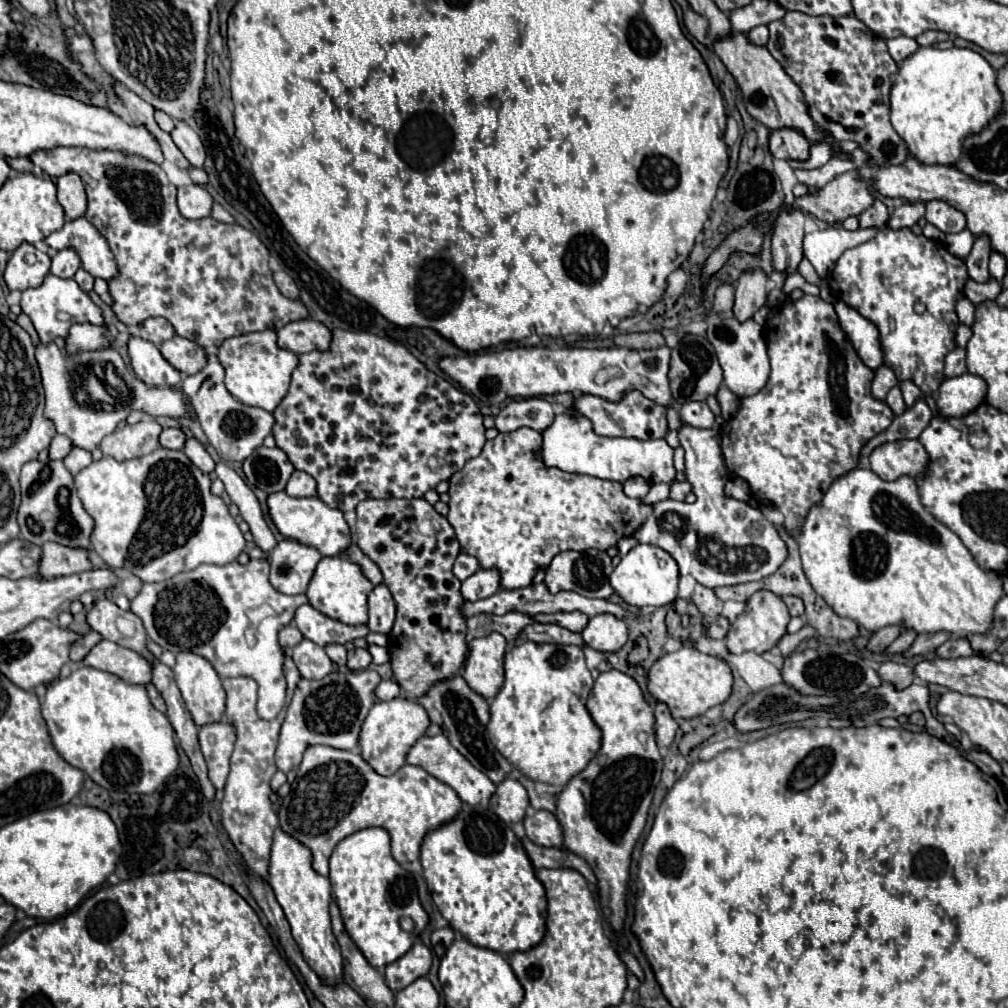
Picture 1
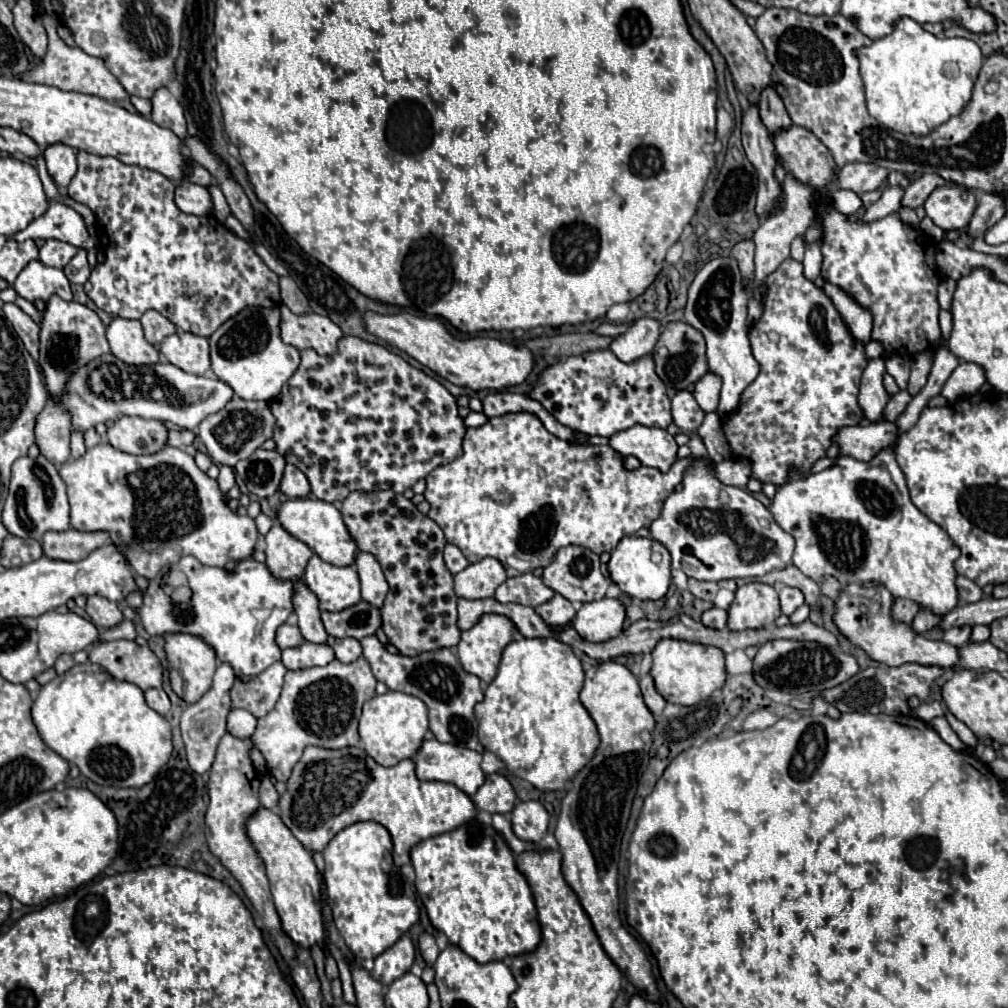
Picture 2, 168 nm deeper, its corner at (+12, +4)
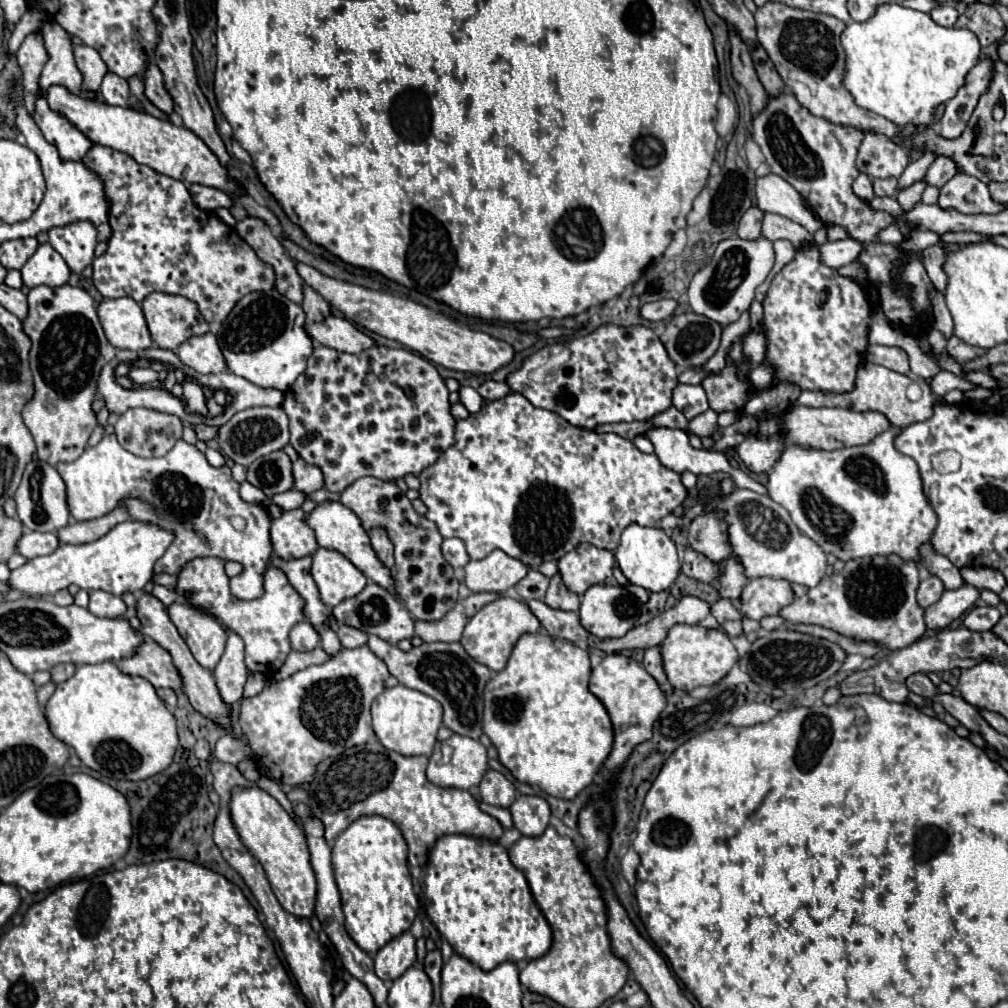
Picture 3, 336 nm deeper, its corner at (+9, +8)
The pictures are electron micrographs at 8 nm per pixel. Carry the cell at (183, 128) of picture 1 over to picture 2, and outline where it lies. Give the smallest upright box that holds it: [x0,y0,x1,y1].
[152,90,186,142]

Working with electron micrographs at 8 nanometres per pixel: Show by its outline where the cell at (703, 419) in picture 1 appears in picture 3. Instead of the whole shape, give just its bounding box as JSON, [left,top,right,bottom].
[673,384,709,420]

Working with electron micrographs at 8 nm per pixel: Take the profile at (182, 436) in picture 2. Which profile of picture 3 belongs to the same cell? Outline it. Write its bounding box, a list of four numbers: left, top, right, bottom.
[195,424,217,442]

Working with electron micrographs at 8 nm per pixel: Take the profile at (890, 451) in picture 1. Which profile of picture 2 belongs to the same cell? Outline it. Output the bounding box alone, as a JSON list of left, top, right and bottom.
[836,422,898,460]

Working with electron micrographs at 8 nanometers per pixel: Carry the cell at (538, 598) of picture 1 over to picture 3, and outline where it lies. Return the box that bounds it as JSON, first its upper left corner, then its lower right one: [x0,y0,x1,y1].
[515,570,549,600]

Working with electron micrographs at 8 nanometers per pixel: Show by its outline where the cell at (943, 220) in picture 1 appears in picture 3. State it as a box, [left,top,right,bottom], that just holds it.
[939,174,1007,214]

